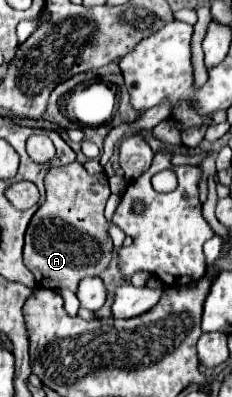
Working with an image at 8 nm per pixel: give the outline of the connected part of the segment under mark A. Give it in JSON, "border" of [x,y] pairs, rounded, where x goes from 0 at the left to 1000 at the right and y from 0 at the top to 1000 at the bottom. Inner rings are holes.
{"border":[[[310,406],[267,421],[224,421],[207,441],[190,446],[198,471],[198,506],[172,516],[172,526],[129,552],[129,567],[112,577],[112,612],[103,612],[103,668],[155,693],[155,708],[181,723],[293,723],[328,733],[328,713],[362,693],[431,693],[466,662],[474,642],[491,632],[491,617],[466,597],[466,562],[448,552],[448,516],[466,506],[474,476],[466,476],[466,446],[457,436],[388,441],[362,431],[362,421],[336,406]]]}

